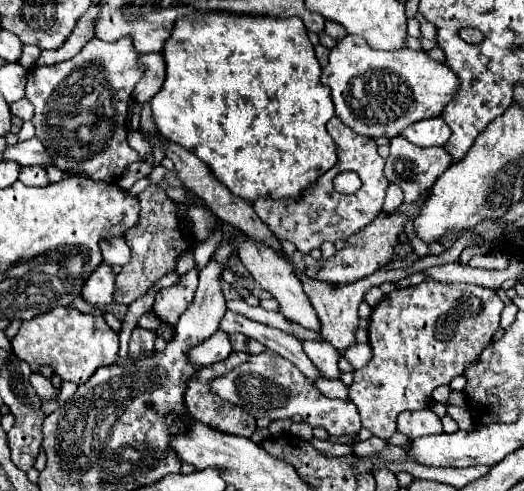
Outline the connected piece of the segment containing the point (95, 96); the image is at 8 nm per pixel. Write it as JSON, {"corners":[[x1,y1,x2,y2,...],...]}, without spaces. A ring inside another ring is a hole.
{"corners":[[124,37,114,43,90,39,82,51,62,63,46,65,46,67,34,67,28,71,28,83,26,83,26,99,36,107,34,109,34,125,36,125,36,137,46,147,48,155,52,157,54,165,64,173,82,173,90,179,98,181,110,181,116,183,122,173,128,169,128,165,142,161,142,157,128,145,126,141,126,115,128,115,128,103,134,91,134,85,142,77,142,65,138,65,138,53,134,53,130,45,130,37]]}

